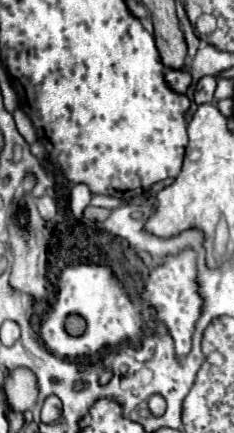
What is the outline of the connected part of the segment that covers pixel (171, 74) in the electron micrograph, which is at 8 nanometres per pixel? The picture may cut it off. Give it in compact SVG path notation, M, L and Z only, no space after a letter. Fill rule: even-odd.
M166 69L164 71L164 79L168 83L168 87L180 95L186 93L188 85L190 85L190 75L184 73L184 71L172 71L172 69Z

